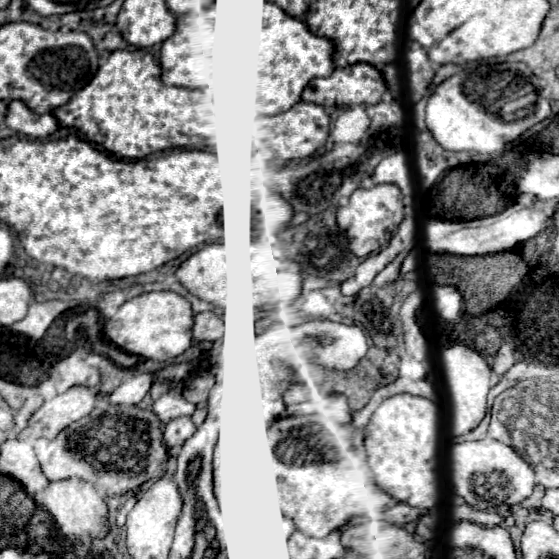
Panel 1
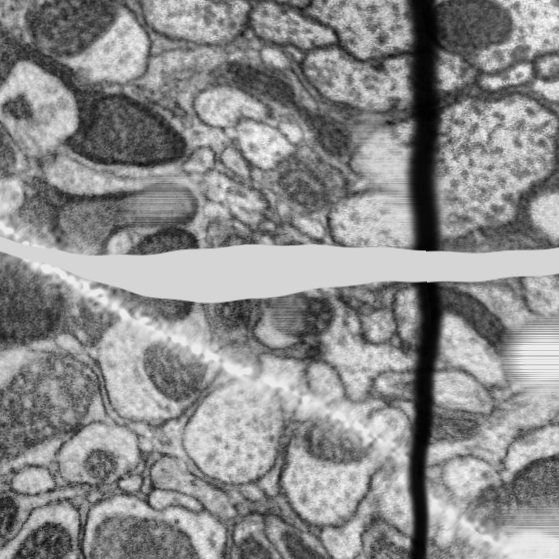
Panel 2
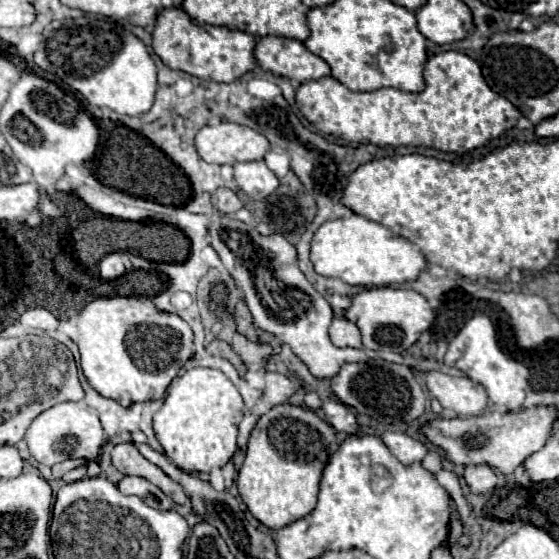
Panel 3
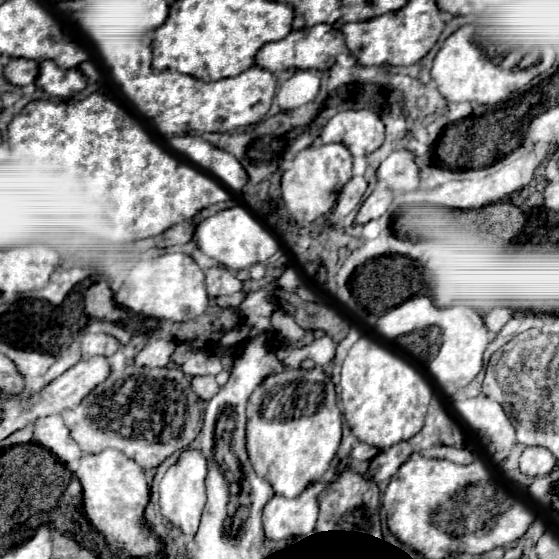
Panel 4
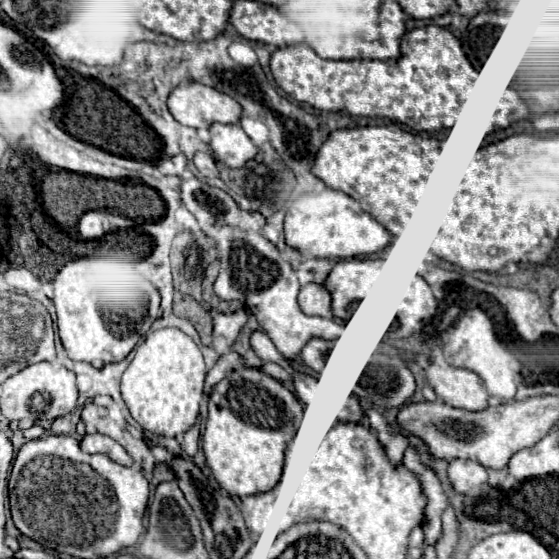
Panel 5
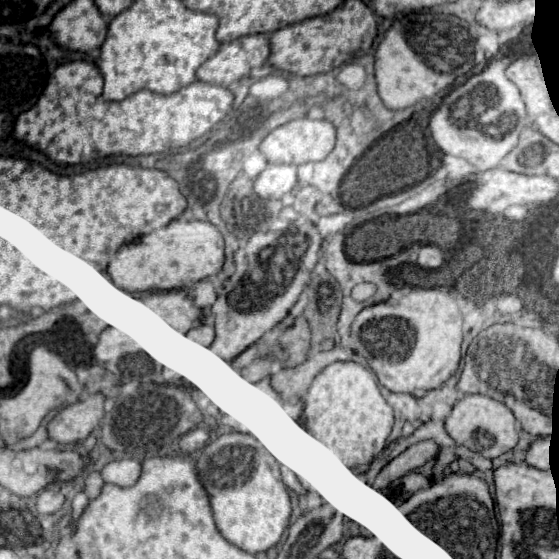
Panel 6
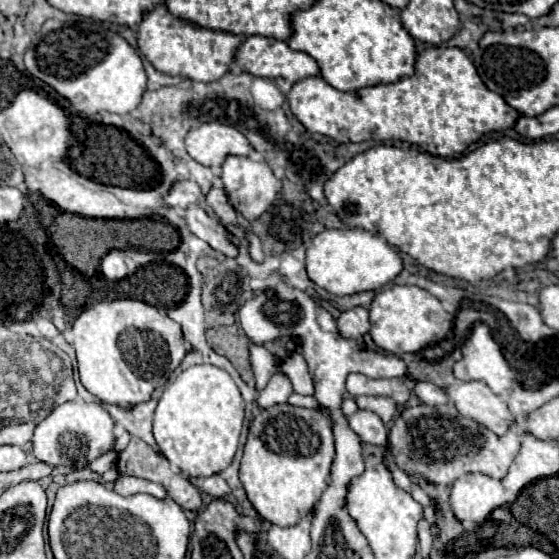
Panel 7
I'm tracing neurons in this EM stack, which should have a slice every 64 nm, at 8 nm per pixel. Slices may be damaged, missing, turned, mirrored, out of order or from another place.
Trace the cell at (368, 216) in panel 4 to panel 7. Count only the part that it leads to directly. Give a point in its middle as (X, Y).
(198, 222)

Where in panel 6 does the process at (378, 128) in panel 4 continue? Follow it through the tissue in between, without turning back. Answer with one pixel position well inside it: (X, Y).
(300, 142)

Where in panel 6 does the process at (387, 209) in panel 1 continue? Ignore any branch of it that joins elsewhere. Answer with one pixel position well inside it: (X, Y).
(276, 180)

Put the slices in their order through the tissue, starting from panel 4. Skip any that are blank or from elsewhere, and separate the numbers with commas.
4, 1, 7, 2, 5, 3, 6

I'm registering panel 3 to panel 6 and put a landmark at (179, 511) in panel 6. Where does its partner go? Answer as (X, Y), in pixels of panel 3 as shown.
(352, 485)

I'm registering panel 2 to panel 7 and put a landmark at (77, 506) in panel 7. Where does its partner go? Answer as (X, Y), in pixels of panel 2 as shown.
(110, 524)

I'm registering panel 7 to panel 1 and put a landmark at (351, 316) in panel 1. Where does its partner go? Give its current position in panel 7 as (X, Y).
(256, 289)

